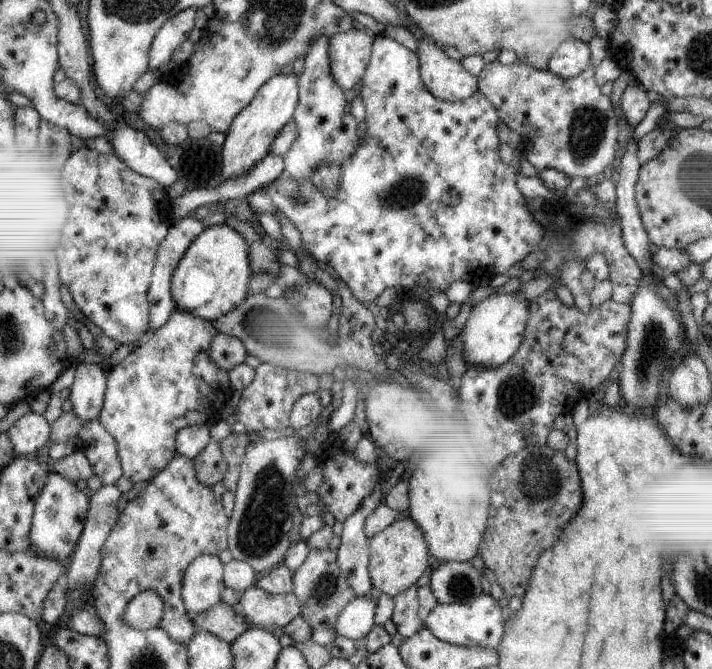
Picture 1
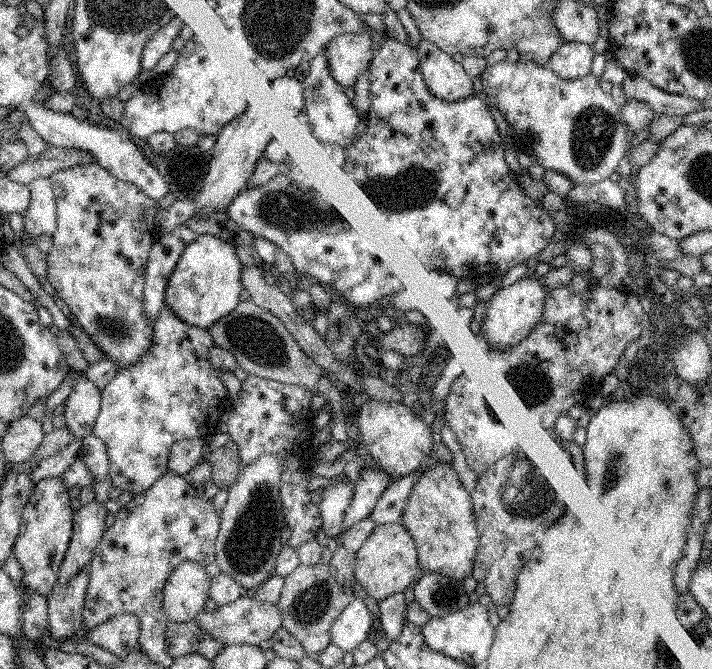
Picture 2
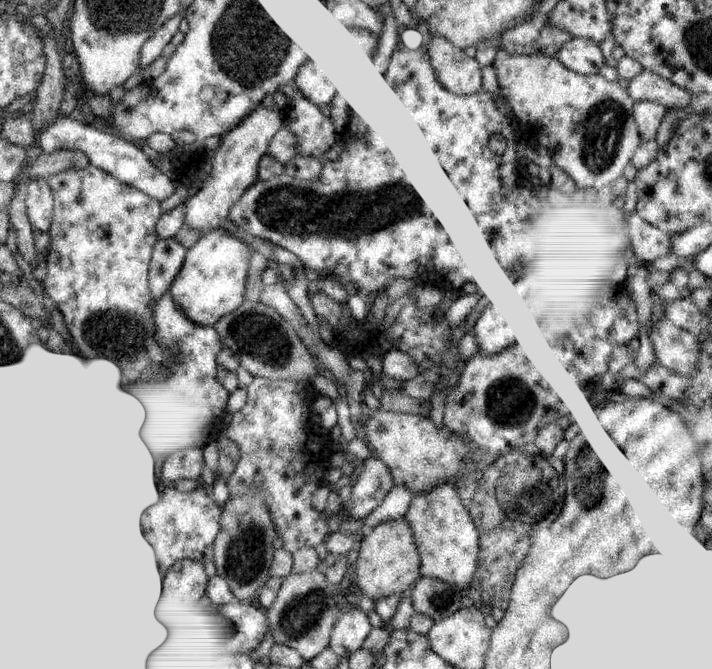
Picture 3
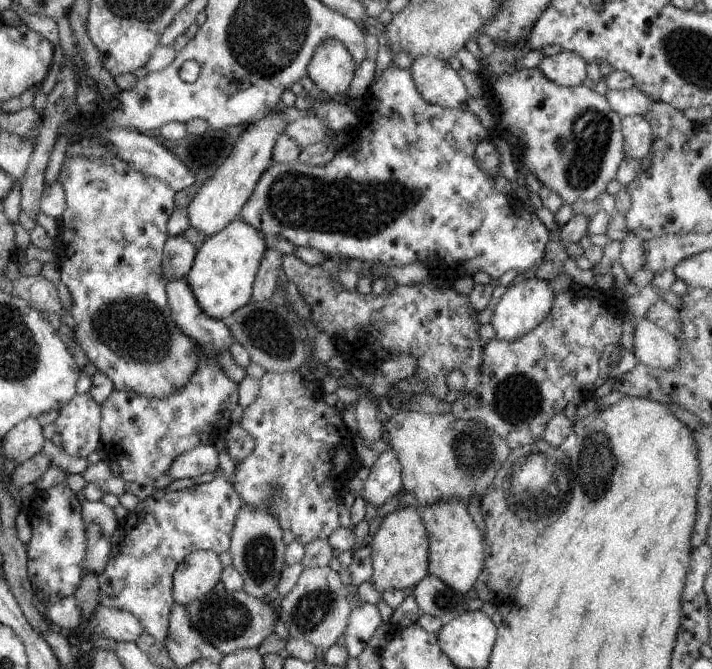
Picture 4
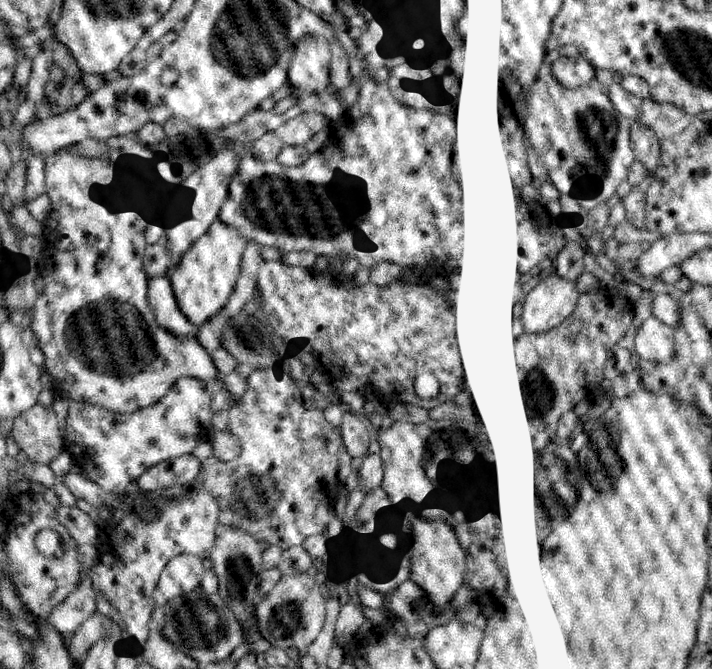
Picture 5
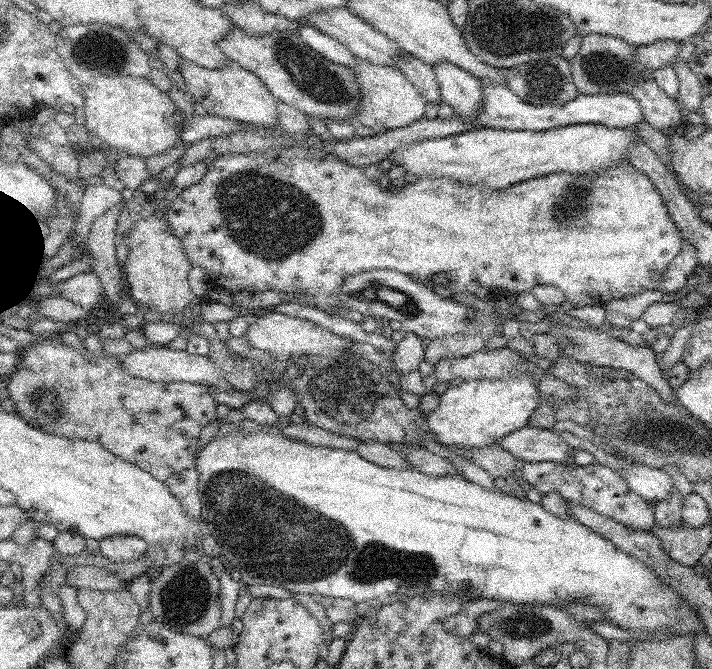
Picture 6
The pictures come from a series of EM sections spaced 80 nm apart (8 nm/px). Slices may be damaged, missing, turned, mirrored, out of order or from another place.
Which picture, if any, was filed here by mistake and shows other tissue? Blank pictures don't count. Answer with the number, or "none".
6

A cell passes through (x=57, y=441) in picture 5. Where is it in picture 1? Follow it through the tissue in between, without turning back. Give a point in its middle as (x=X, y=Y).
(x=88, y=396)

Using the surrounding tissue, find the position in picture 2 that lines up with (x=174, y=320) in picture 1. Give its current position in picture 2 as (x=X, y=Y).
(x=165, y=327)

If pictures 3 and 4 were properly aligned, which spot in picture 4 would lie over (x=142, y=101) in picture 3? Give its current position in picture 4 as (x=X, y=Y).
(x=156, y=90)

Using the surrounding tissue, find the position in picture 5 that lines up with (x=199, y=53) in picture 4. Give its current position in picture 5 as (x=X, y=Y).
(x=179, y=55)

